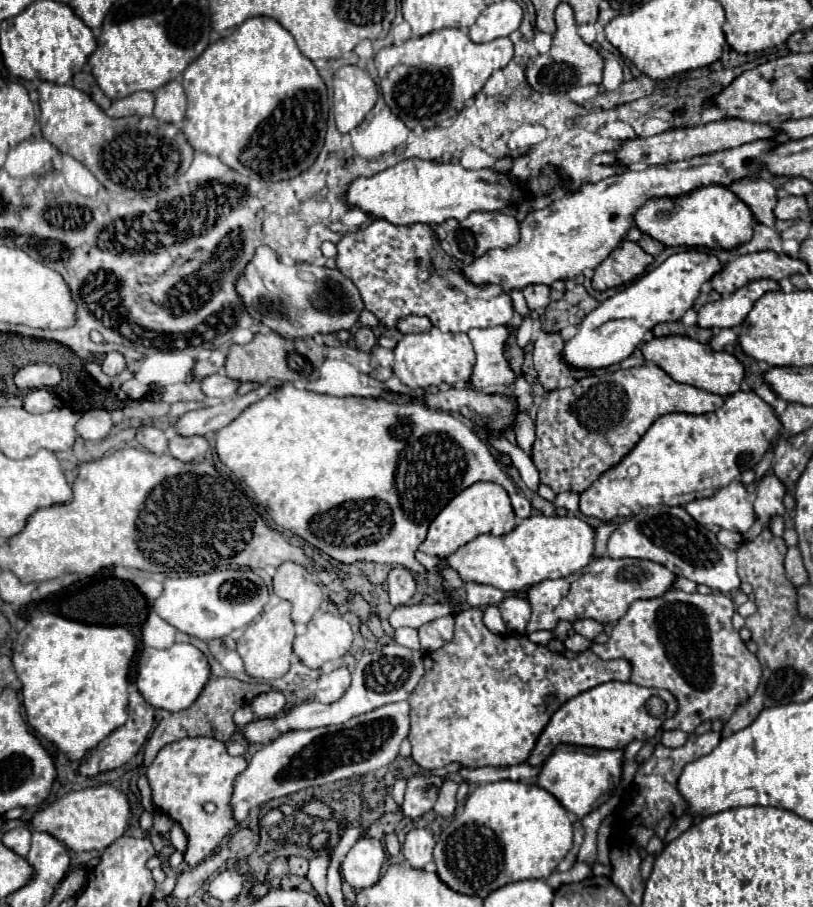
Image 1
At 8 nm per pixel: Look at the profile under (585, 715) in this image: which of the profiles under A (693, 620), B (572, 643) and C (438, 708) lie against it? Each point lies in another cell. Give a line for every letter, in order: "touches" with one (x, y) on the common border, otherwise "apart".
A: touches (662, 688)
B: apart
C: touches (568, 700)

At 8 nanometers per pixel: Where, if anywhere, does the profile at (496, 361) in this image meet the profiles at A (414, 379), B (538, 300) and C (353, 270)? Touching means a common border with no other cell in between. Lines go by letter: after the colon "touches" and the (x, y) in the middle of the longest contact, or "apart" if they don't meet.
A: touches (474, 352)
B: apart
C: touches (486, 328)

